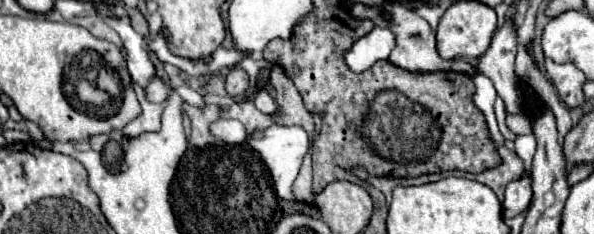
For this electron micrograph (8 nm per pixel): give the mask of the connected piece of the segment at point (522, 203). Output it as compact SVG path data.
M519 178L511 182L505 190L505 202L503 202L503 214L505 218L513 218L521 212L527 210L531 202L531 180L529 178Z

